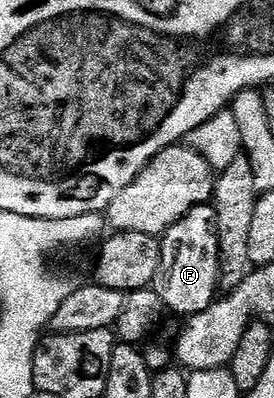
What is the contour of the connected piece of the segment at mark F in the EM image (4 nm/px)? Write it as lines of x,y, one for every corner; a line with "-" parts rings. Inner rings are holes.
210,203
189,210
185,218
164,232
159,240
159,250
161,258
153,287
168,313
176,312
182,318
190,318
215,303
220,291
219,239
215,229
215,210

